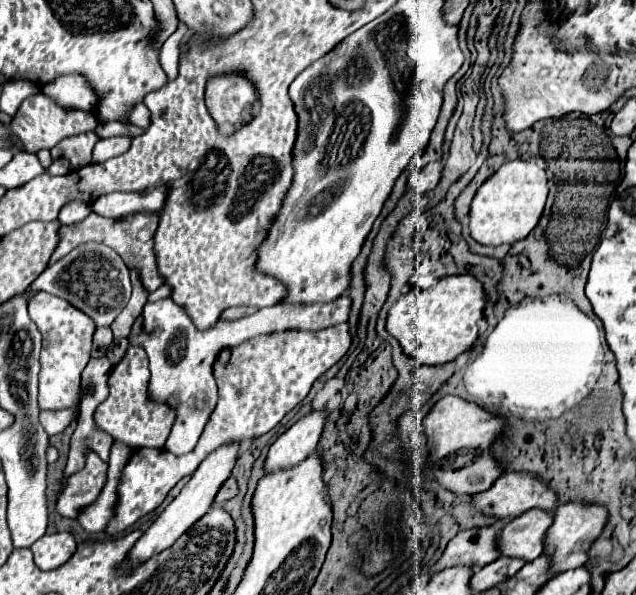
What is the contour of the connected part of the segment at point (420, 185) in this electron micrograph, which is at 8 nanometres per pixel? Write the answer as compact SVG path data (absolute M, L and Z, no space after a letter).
M435 161L435 163L425 165L421 171L415 171L415 173L409 177L409 187L411 187L411 191L417 193L417 195L429 193L429 191L435 189L435 185L439 183L441 173L443 173L443 163L441 163L441 161Z

